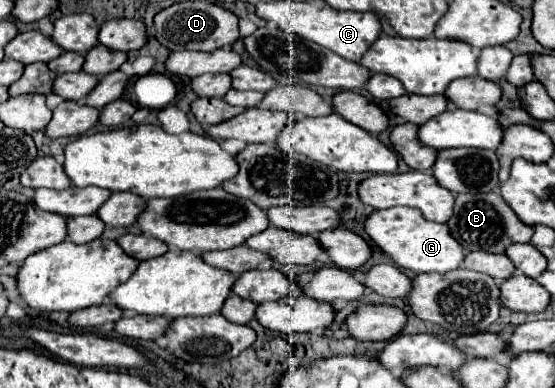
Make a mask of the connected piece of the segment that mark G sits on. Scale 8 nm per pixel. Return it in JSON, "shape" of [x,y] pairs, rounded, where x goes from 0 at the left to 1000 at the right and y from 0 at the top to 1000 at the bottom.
{"shape":[[[701,534],[672,544],[658,570],[658,595],[672,616],[672,626],[712,673],[715,688],[744,704],[805,704],[831,688],[838,668],[834,637],[813,611],[809,585],[802,575],[769,570],[748,534]]]}

